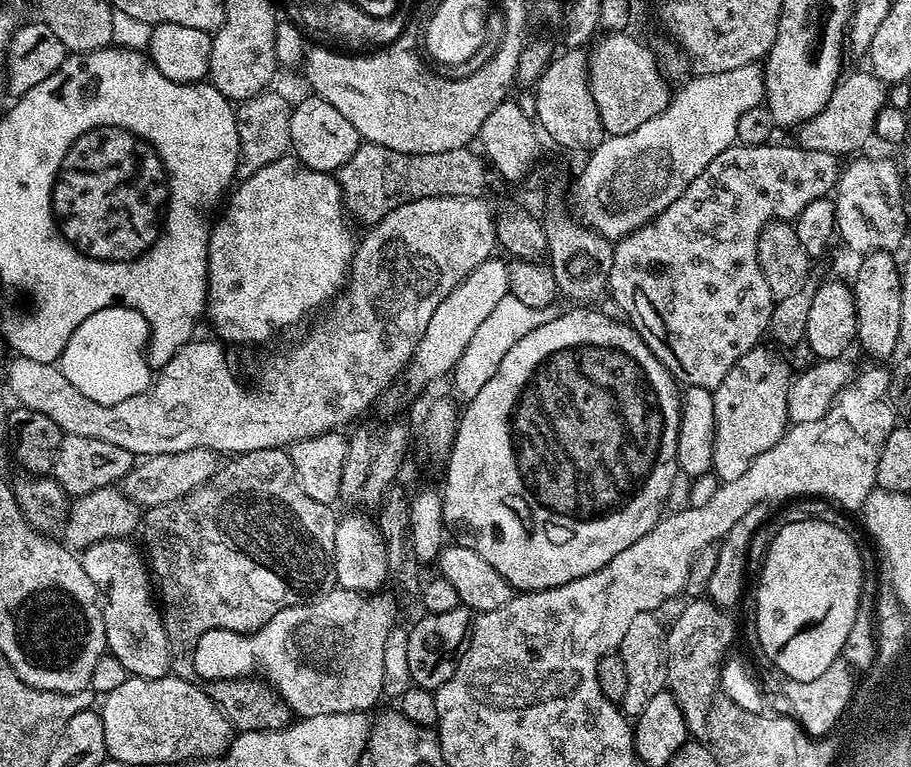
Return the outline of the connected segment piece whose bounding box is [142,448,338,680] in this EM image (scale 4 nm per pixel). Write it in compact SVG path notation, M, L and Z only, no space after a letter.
M271 448L270 450L250 450L241 452L235 457L232 464L228 464L219 469L211 480L206 481L202 486L195 488L190 494L178 498L174 502L166 502L162 506L154 506L147 509L142 516L142 532L144 528L144 544L142 552L146 557L146 563L150 569L151 579L154 581L155 591L158 593L158 604L162 609L164 617L164 629L168 639L168 651L171 656L170 668L175 675L184 680L192 680L196 676L196 671L192 665L192 651L196 645L196 640L206 630L221 628L222 630L234 630L241 634L246 632L256 632L278 610L288 608L297 603L303 592L308 594L319 594L328 592L336 584L336 563L334 562L334 530L336 529L337 513L332 513L333 509L322 502L314 502L307 494L302 494L302 486L298 486L298 478L294 474L291 455L283 448Z

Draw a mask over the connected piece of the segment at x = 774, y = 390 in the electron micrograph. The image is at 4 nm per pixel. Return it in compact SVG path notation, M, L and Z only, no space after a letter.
M775 347L752 348L734 366L730 374L714 389L714 458L712 472L720 482L734 482L746 474L750 462L758 454L766 454L784 437L790 427L788 419L788 391L794 379L794 372L779 356Z

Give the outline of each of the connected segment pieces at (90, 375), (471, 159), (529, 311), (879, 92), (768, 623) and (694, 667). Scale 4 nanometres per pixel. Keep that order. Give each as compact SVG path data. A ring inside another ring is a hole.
M108 300L108 304L100 304L100 308L95 309L97 312L92 311L89 316L78 318L74 326L70 326L58 367L67 381L86 398L100 405L114 405L147 391L151 385L152 368L146 357L151 332L146 316L133 305L128 305L128 300Z
M361 143L354 158L343 164L338 173L344 207L353 217L356 215L364 226L371 226L386 218L390 210L418 198L483 197L488 188L490 168L479 151L472 151L471 147L466 147L446 150L442 154L402 154L386 146Z
M504 296L502 302L498 302L498 306L490 310L486 322L478 326L474 338L470 338L470 346L466 346L462 358L458 358L455 368L452 369L450 381L452 380L453 390L464 399L464 402L471 402L478 390L482 390L482 386L486 386L486 382L494 378L498 366L502 366L502 358L506 358L506 353L513 348L514 342L526 338L530 330L538 330L538 326L545 324L549 318L549 313L543 308L526 306L514 296Z
M871 71L852 72L843 77L831 92L826 106L796 130L797 145L804 149L822 150L833 154L852 156L863 148L875 135L877 118L883 108L887 107L888 86L885 81L873 76Z
M805 518L796 522L781 523L775 529L775 536L762 561L760 572L760 585L756 588L756 640L764 651L764 656L781 672L784 680L797 680L798 682L810 682L819 676L830 666L830 662L841 659L841 652L849 637L850 628L854 624L855 615L858 614L860 595L863 588L863 562L860 557L859 543L852 541L853 533L847 528L839 528L830 522L820 519Z
M692 598L687 601L676 621L667 625L664 645L668 655L667 691L674 694L682 714L686 718L689 733L696 738L707 737L708 715L712 699L720 688L720 670L728 647L736 636L736 624L725 609L707 598Z

